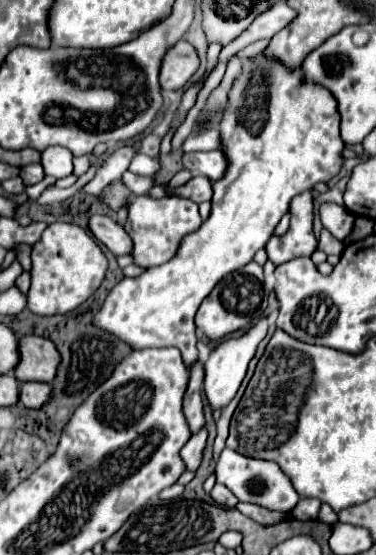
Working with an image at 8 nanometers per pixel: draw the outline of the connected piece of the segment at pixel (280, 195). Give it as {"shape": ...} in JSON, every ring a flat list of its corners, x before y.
{"shape":[[265,53,249,57,231,85,229,103,219,125,221,151,227,155,229,167,227,175,213,183,211,213,207,221,203,221,197,231,183,237,179,251,165,265,151,267,133,279,121,279,107,293,101,309,95,313,95,327,107,331,109,335,115,335,117,339,123,339,133,349,177,347,183,355,183,361,187,365,193,365,197,361,193,317,201,301,223,279,223,275,247,265,253,255,267,245,273,229,287,213,289,201,295,195,311,189,319,181,327,183,339,173,343,163,339,153,345,147,339,135,339,119,341,117,337,111,337,101,331,91,323,85,305,81,301,67,297,67,297,71,291,71,291,67,283,67,279,59,271,59,271,55]]}

